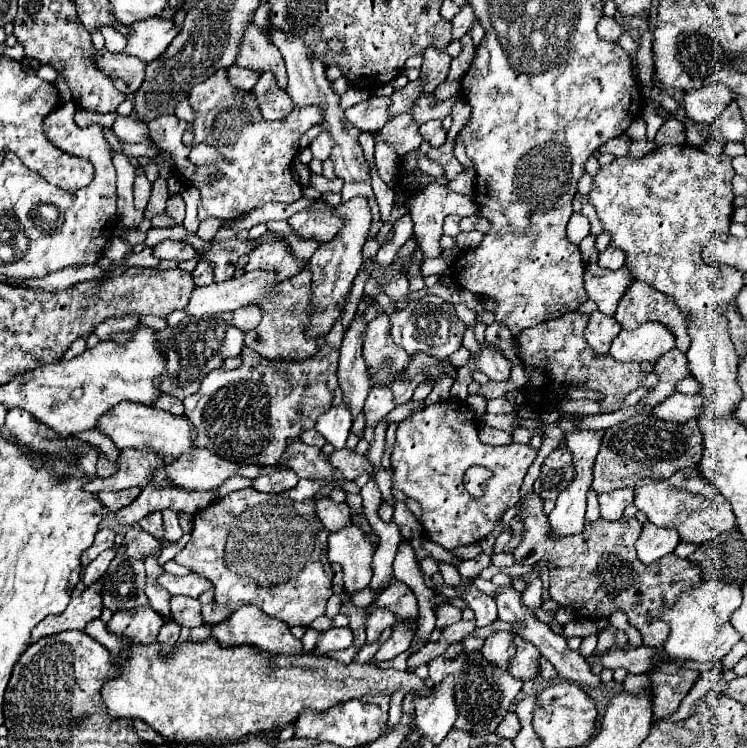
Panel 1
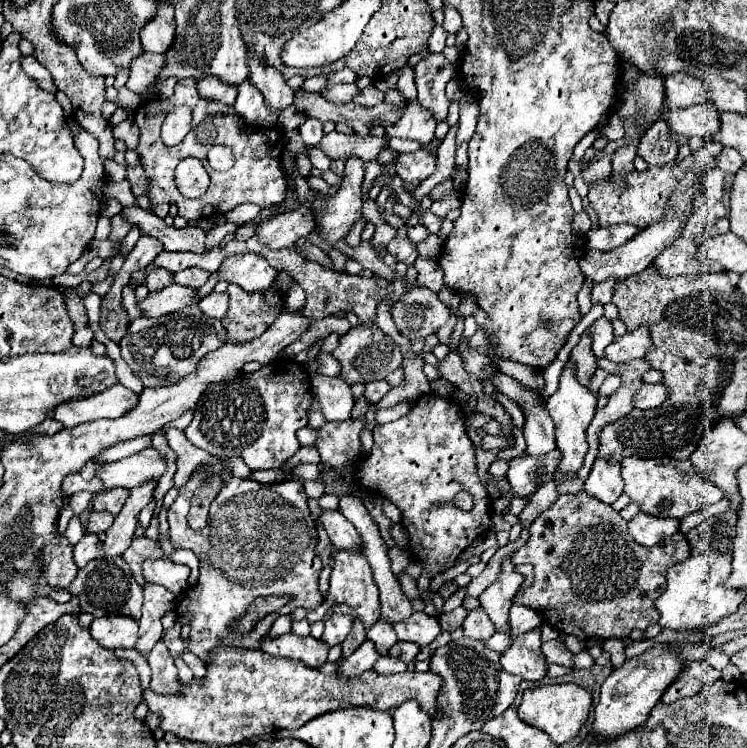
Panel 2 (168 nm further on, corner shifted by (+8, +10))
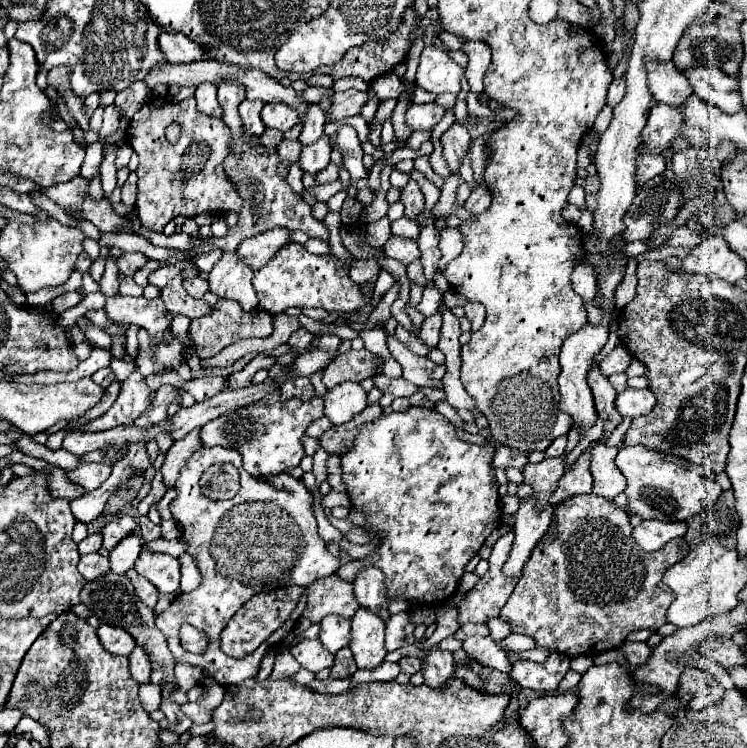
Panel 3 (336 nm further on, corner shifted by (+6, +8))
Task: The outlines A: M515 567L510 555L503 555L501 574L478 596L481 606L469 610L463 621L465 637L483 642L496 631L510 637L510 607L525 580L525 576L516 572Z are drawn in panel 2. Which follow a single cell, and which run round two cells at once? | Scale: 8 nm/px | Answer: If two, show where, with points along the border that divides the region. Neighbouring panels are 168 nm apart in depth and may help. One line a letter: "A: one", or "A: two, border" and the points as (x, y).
A: two, border (480, 606), (488, 618), (496, 630)

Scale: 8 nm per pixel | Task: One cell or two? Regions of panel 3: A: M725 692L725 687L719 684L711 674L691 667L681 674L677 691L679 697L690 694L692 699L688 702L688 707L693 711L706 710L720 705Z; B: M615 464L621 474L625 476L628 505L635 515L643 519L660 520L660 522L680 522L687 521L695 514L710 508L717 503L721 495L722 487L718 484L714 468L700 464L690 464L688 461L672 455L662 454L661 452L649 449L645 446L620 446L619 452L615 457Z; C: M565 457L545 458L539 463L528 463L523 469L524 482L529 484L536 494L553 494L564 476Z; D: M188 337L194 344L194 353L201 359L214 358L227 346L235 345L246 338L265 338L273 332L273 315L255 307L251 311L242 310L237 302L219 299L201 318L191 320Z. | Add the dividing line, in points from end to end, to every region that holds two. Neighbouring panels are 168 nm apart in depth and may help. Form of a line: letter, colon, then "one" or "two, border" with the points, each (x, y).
A: one
B: one
C: one
D: one

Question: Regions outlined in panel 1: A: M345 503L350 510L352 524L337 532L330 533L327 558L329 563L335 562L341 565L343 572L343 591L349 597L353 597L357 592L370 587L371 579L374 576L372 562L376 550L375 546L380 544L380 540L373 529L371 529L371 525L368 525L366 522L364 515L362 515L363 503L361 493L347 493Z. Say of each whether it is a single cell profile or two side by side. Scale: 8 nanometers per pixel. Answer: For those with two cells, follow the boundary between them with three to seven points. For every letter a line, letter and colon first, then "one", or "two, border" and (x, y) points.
A: two, border (352, 524), (354, 523), (374, 546)

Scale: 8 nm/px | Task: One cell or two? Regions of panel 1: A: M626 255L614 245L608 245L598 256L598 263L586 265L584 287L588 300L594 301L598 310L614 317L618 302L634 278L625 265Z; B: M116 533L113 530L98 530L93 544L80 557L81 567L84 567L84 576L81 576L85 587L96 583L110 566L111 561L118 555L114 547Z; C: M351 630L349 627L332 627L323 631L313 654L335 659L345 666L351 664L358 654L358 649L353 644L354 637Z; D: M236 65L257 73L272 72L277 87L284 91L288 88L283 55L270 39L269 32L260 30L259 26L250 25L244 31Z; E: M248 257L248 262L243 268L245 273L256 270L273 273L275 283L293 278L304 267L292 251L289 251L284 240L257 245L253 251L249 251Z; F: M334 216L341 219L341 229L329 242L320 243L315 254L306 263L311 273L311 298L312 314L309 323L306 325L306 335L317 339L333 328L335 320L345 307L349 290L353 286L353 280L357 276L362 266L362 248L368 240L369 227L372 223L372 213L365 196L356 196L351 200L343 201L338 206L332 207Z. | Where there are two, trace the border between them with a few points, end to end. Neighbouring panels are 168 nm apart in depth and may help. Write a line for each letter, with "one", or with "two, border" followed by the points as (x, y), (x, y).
A: two, border (597, 263), (608, 269), (617, 269), (624, 265)
B: two, border (113, 547), (104, 549), (84, 567)
C: two, border (353, 645), (344, 649), (327, 652), (324, 655)
D: one
E: one
F: one

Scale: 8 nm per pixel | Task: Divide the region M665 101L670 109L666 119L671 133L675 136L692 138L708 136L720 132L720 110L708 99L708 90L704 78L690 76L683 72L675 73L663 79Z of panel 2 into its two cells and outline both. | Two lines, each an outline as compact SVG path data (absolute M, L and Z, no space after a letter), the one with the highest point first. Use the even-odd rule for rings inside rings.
M679 72L663 79L663 85L665 101L670 110L704 104L708 99L708 90L704 78Z
M707 99L704 104L670 110L668 113L666 121L675 136L699 136L707 139L708 136L720 132L720 110L711 99Z

